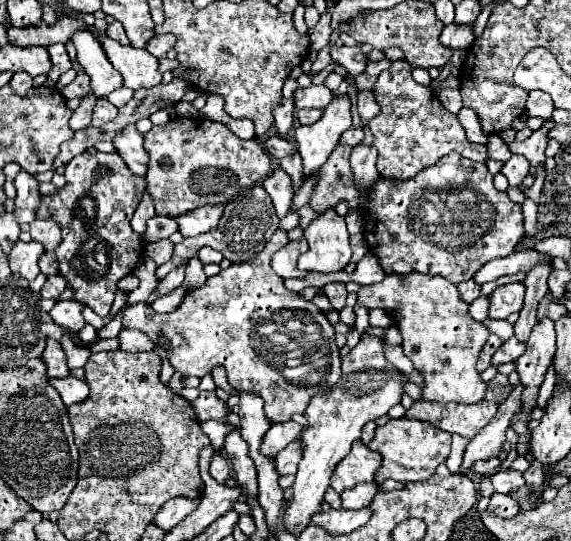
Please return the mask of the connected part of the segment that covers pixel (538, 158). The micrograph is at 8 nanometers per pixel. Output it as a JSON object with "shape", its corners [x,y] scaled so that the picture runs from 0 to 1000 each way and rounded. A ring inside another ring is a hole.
{"shape":[[[956,224],[953,235],[942,238],[942,242],[935,242],[921,261],[907,261],[907,257],[900,257],[900,261],[886,264],[890,275],[893,275],[893,283],[897,283],[897,287],[900,287],[900,283],[918,287],[918,290],[928,298],[932,309],[942,309],[942,305],[953,309],[953,298],[956,298],[953,275],[956,275],[956,268],[960,268],[960,253],[956,253],[956,246],[963,242],[967,231],[970,231],[970,224]]]}

